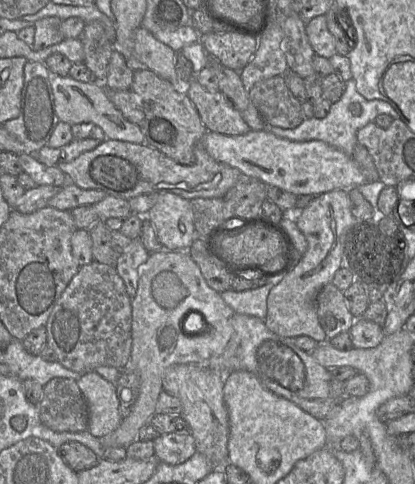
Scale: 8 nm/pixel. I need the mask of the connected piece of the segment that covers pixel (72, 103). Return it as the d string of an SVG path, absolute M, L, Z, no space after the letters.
M51 75L51 86L54 94L55 111L60 121L71 126L80 123L93 123L104 131L106 139L146 144L141 127L123 116L110 100L108 90L103 83L84 83L70 76Z

